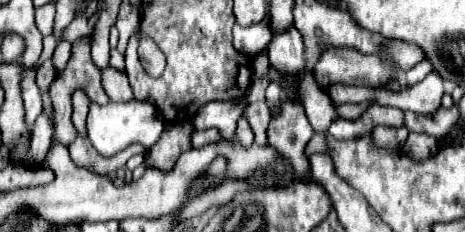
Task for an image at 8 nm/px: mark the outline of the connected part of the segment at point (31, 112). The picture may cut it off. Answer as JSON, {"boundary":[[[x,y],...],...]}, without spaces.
{"boundary":[[[25,69],[23,71],[23,81],[21,81],[21,95],[25,101],[25,119],[29,129],[33,127],[33,121],[37,119],[37,115],[43,111],[43,97],[41,97],[41,89],[37,87],[37,69]]]}

